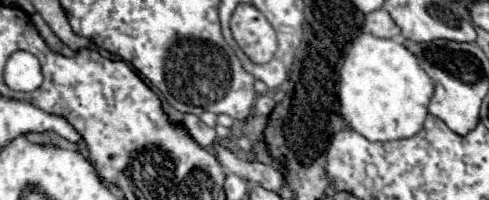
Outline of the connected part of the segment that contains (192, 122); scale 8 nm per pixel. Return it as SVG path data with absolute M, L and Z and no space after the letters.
M191 113L183 115L183 125L185 125L187 131L191 133L191 137L193 137L199 145L203 145L203 147L209 147L209 145L217 139L215 129L209 127L209 125L205 125L197 115L191 115Z

